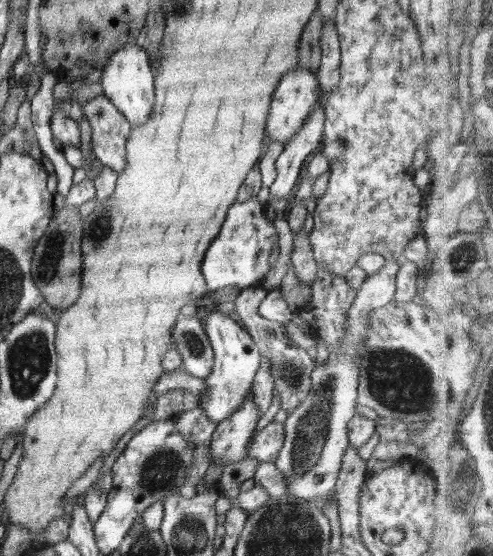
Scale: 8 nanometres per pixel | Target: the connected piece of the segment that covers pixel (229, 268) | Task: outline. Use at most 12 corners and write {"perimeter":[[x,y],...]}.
{"perimeter":[[255,196],[228,208],[202,261],[212,292],[260,289],[278,241]]}

